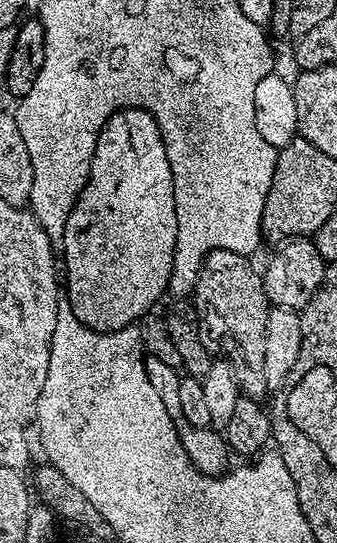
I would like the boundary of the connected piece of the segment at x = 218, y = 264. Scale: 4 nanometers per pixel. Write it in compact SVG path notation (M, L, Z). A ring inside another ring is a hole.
M214 250L197 276L191 302L208 341L217 342L221 353L218 355L233 369L238 390L244 397L261 400L265 389L271 386L263 372L263 355L267 352L265 333L271 307L262 275L258 271L256 274L249 262L252 261L244 254Z

